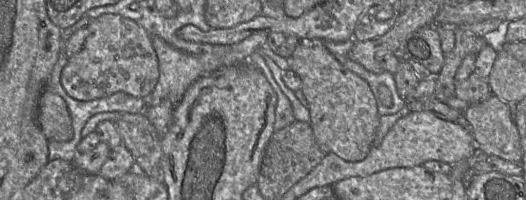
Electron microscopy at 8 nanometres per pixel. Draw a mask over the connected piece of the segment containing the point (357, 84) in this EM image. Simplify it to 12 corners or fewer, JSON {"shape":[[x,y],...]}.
{"shape":[[322,42],[289,58],[320,149],[361,161],[379,126],[367,81]]}

